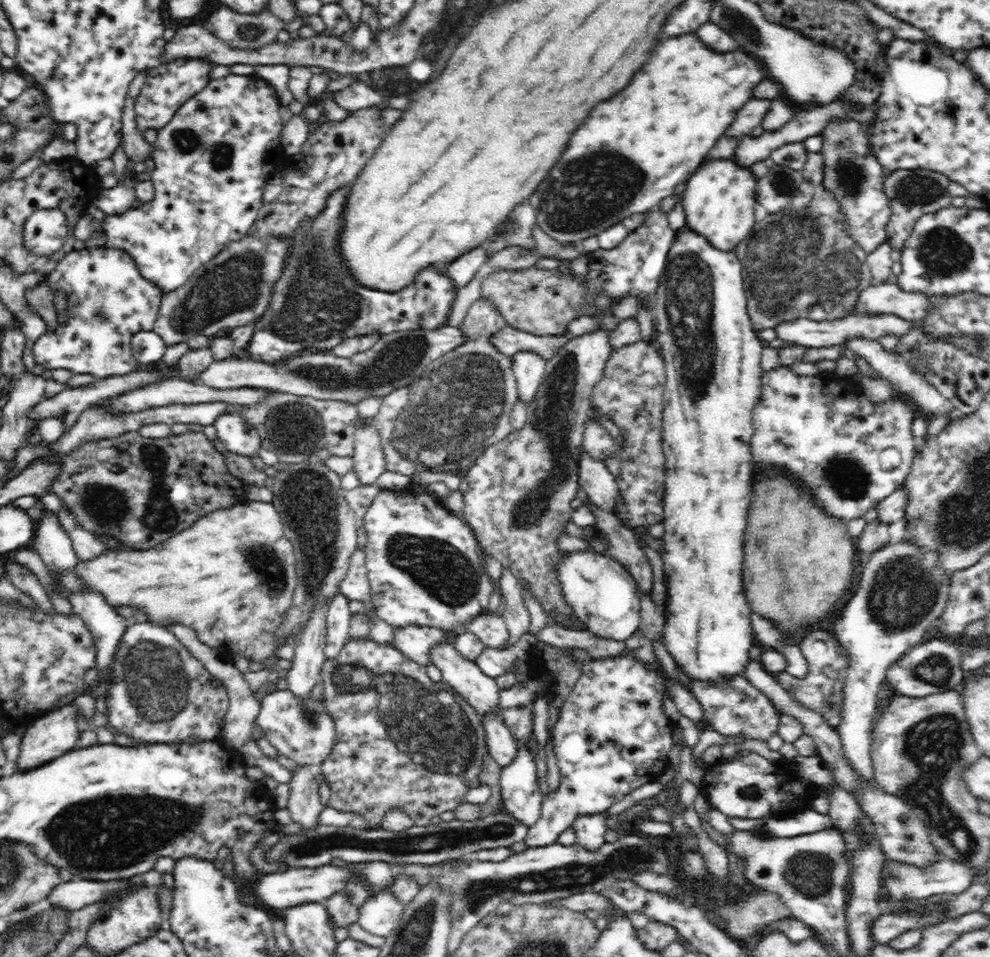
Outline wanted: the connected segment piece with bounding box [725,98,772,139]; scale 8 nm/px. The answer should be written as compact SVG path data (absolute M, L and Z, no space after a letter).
M764 98L750 99L742 106L742 110L738 110L736 118L734 118L725 130L725 135L727 137L734 136L735 139L751 136L752 129L761 125L765 114L770 108L771 101Z

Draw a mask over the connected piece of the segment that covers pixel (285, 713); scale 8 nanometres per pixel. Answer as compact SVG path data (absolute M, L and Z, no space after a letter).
M288 690L265 694L259 702L260 712L254 722L263 732L264 738L276 748L279 754L302 767L322 766L330 756L336 738L334 721L326 711L325 704L321 700L312 700L312 698L301 700Z

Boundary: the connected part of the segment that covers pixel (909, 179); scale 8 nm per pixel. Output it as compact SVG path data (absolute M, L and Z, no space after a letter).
M896 170L888 172L884 182L884 195L890 200L892 215L886 226L886 242L893 249L901 249L912 234L915 223L926 214L951 206L952 195L948 192L950 179L944 174L928 170Z

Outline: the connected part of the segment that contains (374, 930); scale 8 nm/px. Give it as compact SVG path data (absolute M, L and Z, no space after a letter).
M390 890L372 895L360 908L357 923L374 936L387 937L396 927L405 906Z

